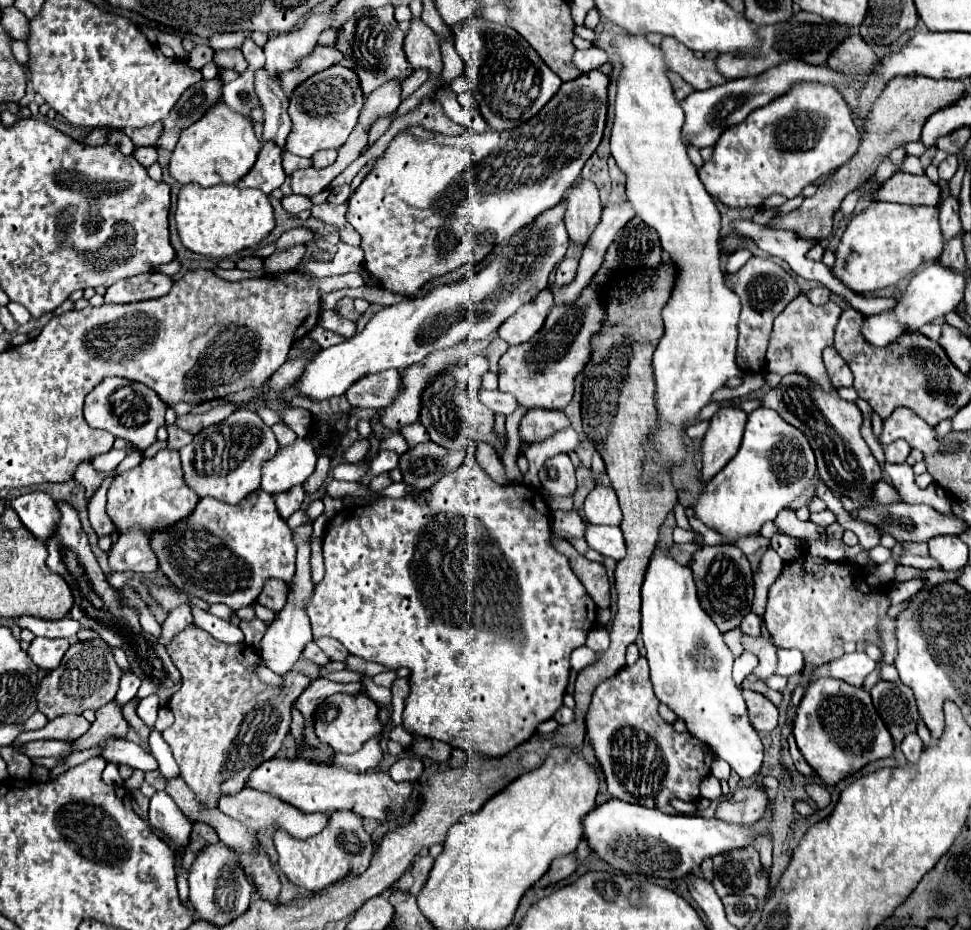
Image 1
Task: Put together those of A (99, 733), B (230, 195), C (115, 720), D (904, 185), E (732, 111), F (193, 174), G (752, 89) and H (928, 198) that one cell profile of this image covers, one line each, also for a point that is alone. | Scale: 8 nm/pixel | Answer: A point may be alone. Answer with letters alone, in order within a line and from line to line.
A C
B
D H
E G
F

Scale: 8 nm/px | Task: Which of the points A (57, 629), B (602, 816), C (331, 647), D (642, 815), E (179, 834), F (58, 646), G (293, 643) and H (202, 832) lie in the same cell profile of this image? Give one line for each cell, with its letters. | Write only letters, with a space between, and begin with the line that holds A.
A
B D
C
E
F
G
H

